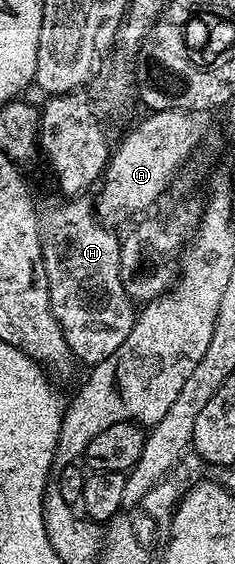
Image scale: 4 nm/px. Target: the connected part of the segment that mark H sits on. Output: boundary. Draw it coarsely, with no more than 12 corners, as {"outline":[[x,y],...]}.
{"outline":[[85,197],[42,210],[50,307],[79,363],[132,332],[119,235]]}

